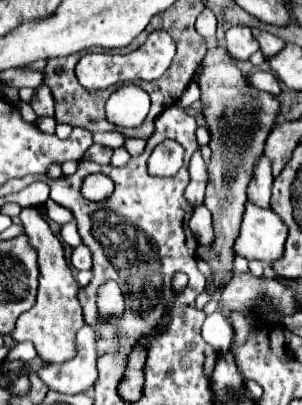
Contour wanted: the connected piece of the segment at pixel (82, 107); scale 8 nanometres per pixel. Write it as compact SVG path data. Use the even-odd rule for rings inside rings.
M81 53L63 57L63 59L49 59L45 67L45 85L51 89L53 99L55 99L55 119L57 123L67 123L71 127L83 127L91 133L105 133L105 131L115 131L111 123L105 119L105 101L111 95L113 89L105 91L89 91L81 87L81 83L75 77L75 65L81 59Z

